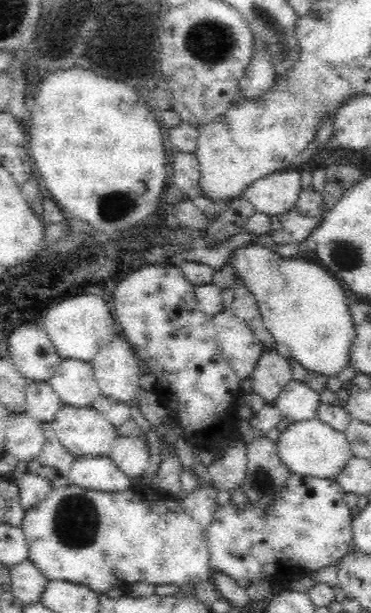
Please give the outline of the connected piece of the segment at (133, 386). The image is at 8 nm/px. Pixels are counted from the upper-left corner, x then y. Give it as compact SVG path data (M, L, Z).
M120 334L108 340L90 362L101 397L127 405L139 397L141 363Z

